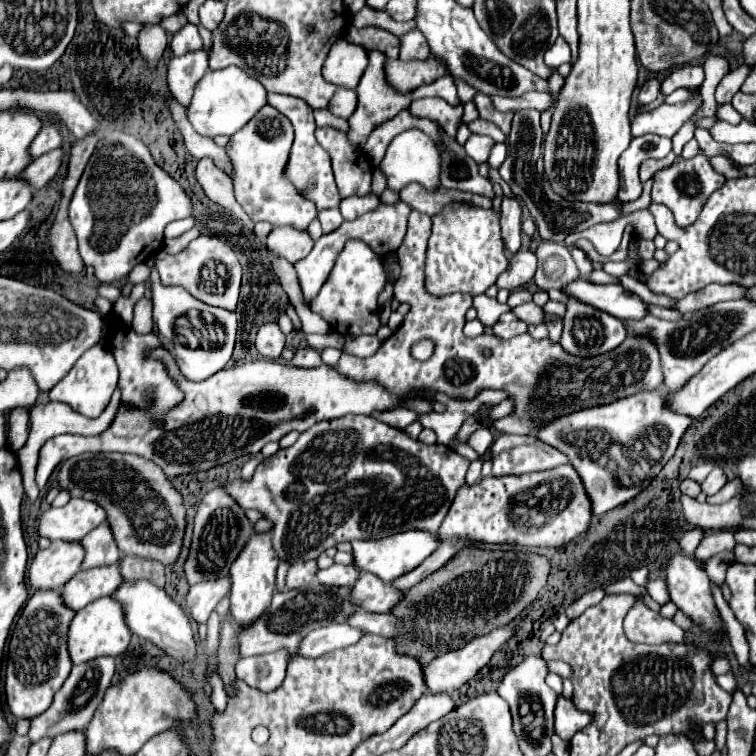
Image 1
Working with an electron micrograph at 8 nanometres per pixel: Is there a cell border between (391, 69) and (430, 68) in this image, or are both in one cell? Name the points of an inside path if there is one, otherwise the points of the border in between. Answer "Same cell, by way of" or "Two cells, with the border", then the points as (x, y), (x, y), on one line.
Same cell, by way of (410, 66)

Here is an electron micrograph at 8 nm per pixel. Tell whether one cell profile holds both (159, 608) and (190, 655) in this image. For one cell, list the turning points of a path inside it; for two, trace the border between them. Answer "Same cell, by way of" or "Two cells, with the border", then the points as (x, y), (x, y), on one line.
Same cell, by way of (173, 629)

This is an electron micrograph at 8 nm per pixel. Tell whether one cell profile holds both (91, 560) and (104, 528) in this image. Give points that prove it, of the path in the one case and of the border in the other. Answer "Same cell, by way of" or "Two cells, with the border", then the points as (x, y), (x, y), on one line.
Same cell, by way of (92, 544)

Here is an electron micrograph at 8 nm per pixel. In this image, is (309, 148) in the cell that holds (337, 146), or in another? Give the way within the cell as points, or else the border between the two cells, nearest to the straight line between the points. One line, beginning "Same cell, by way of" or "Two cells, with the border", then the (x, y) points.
Two cells, with the border (317, 127), (316, 138), (318, 139), (318, 142), (328, 151), (329, 157), (331, 158), (333, 177), (335, 177), (335, 183), (341, 199)

